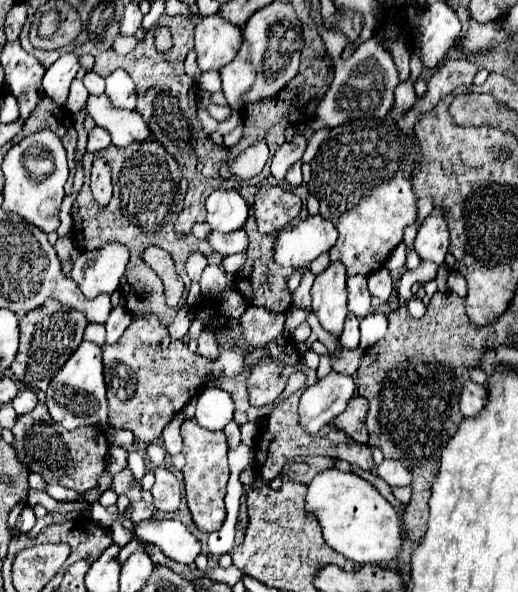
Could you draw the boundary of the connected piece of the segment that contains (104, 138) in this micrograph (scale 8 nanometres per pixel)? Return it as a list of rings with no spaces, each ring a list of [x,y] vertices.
[[[95,127],[95,129],[89,133],[89,143],[87,143],[87,151],[89,151],[89,153],[97,153],[97,151],[109,147],[109,145],[111,145],[111,137],[109,137],[109,133],[107,133],[105,129]]]

